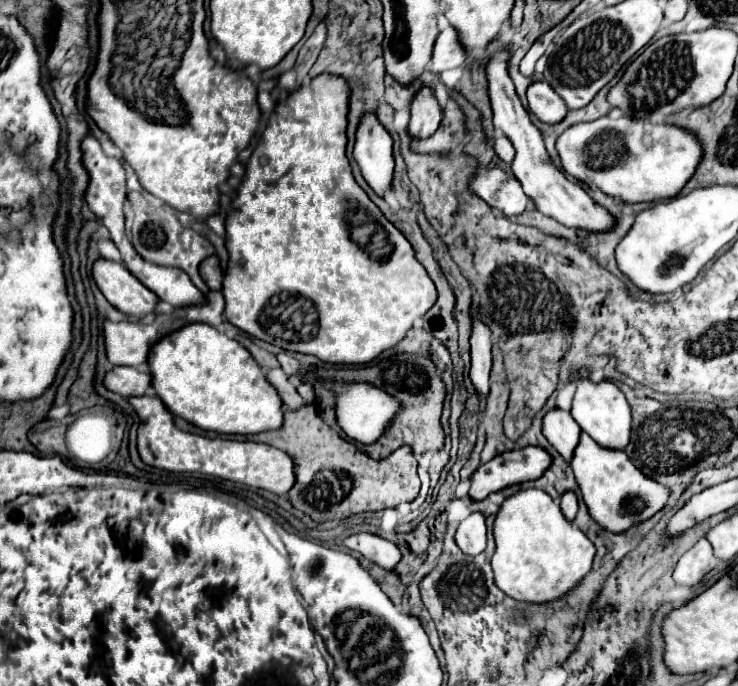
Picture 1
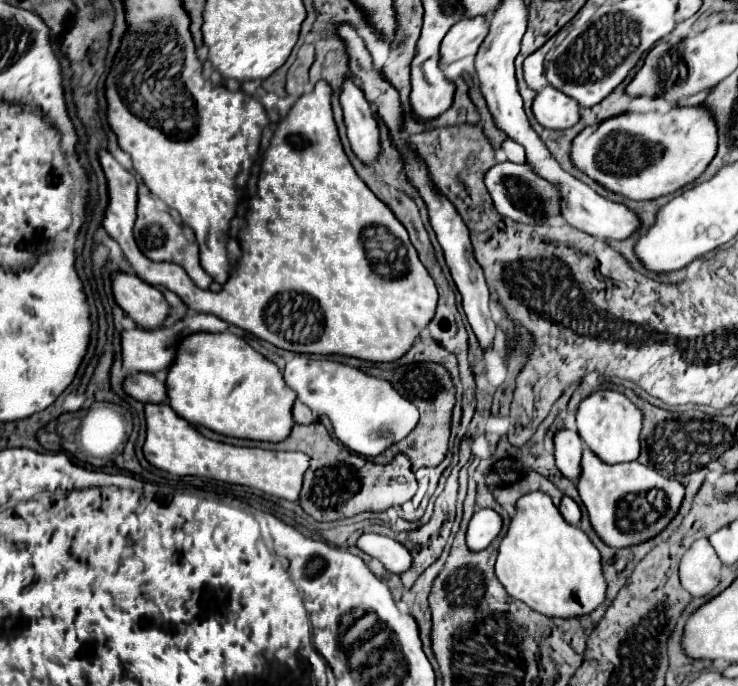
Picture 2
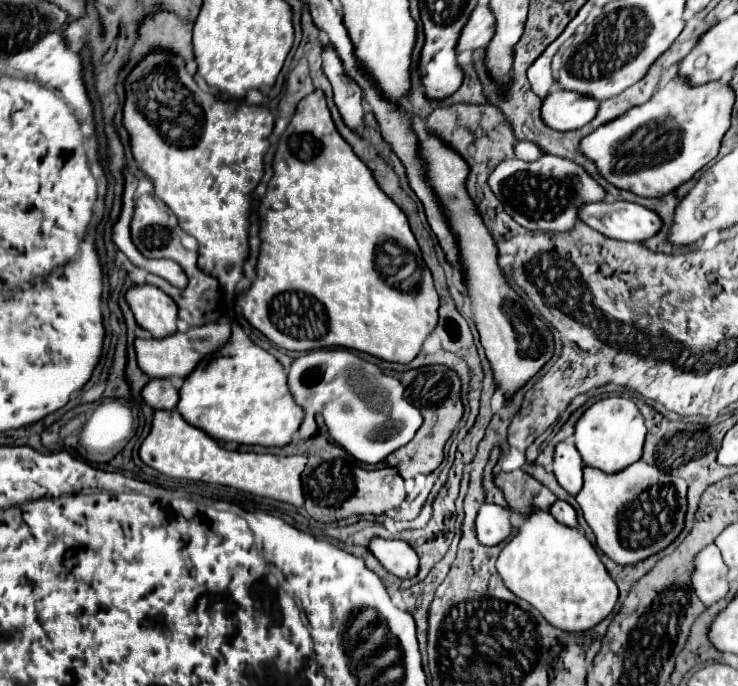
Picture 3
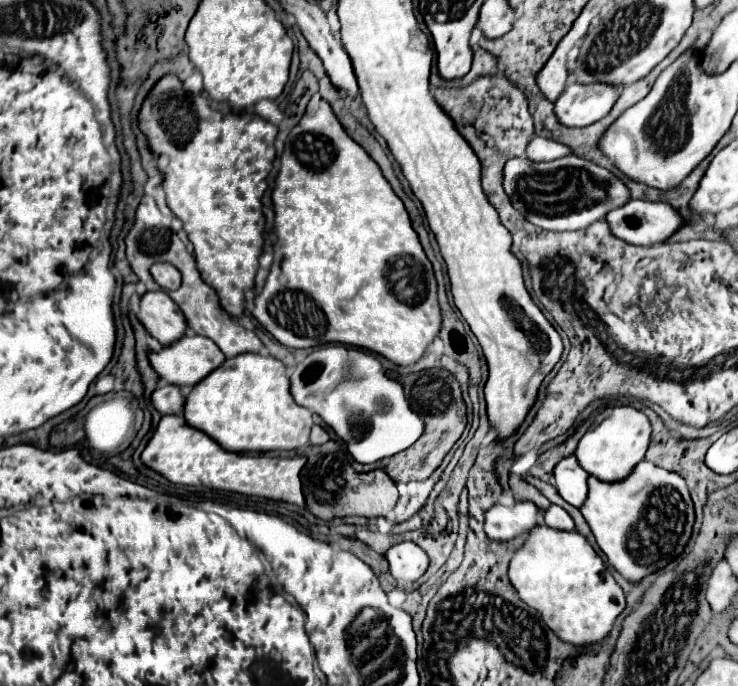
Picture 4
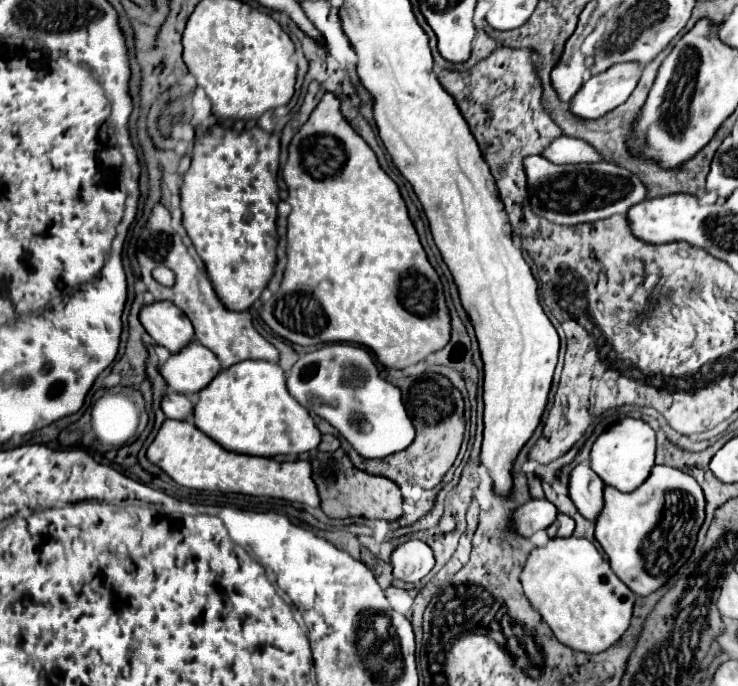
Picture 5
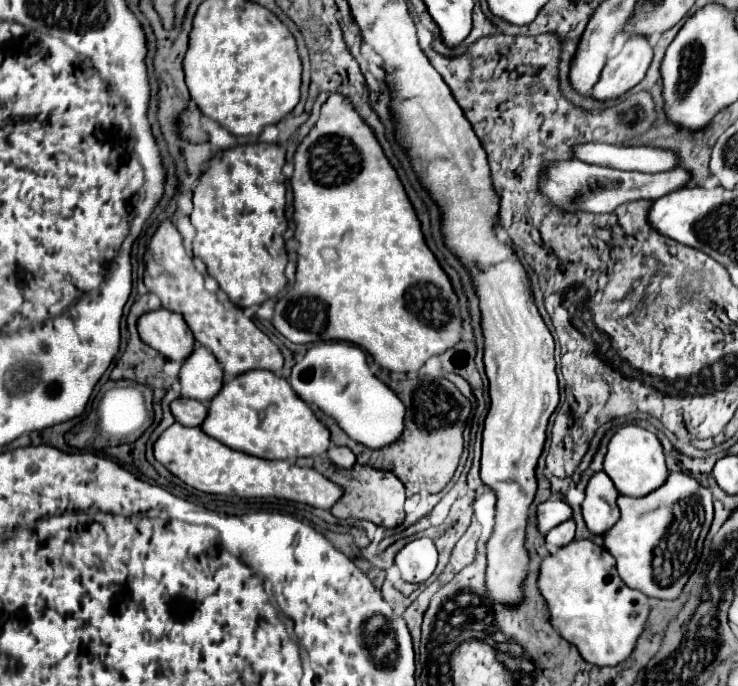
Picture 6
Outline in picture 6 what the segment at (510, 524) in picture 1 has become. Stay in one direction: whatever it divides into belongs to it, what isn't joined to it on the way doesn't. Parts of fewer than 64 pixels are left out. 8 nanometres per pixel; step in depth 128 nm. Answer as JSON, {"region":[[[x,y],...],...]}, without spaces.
{"region":[[[574,540],[558,554],[544,558],[538,586],[550,608],[552,626],[574,644],[580,656],[594,666],[626,662],[644,632],[650,614],[648,596],[628,588],[616,572],[614,556],[594,540]]]}

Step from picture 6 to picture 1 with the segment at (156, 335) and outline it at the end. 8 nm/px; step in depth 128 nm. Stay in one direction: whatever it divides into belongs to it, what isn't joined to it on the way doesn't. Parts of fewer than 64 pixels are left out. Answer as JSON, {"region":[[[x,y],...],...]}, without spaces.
{"region":[[[100,258],[92,268],[94,280],[106,300],[126,316],[144,318],[156,312],[158,296],[132,276],[120,262]]]}

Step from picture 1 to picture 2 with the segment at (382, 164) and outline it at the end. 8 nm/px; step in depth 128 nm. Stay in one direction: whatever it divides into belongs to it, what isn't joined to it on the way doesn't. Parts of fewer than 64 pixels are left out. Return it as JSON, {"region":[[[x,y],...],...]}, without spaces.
{"region":[[[348,76],[342,84],[340,106],[344,112],[344,122],[348,128],[348,140],[352,144],[352,150],[362,162],[372,164],[380,152],[378,122],[368,100],[364,98],[364,92]]]}

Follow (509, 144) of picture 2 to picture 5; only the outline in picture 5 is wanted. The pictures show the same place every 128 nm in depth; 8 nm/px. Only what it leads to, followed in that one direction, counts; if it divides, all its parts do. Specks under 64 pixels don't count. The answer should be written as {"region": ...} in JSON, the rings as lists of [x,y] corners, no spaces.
{"region":[[[570,136],[556,138],[542,154],[554,164],[580,164],[580,162],[604,162],[604,156],[596,152],[588,142]]]}

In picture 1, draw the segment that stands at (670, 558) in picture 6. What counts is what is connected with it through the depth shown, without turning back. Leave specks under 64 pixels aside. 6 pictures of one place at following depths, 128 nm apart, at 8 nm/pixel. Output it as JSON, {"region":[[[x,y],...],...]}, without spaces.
{"region":[[[584,432],[580,436],[580,444],[574,450],[570,466],[576,474],[576,482],[582,490],[582,498],[592,520],[602,524],[602,528],[608,528],[608,532],[626,532],[632,528],[632,524],[652,518],[666,506],[670,498],[670,488],[664,488],[660,482],[640,472],[624,452],[600,448]]]}

